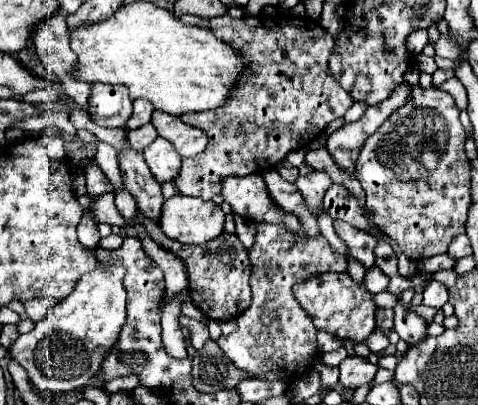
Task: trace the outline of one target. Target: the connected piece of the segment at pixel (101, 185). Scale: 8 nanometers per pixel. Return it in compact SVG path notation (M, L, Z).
M89 163L85 165L85 175L87 175L87 195L93 199L101 193L111 191L111 185L107 181L107 177L103 175L103 171L99 169L97 163Z

